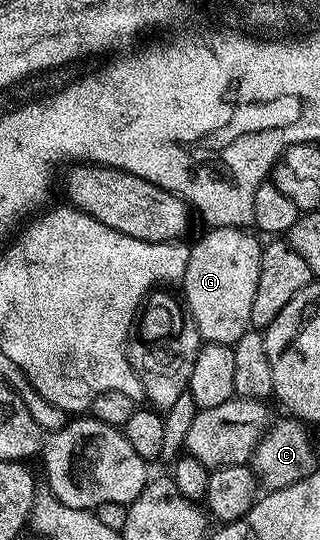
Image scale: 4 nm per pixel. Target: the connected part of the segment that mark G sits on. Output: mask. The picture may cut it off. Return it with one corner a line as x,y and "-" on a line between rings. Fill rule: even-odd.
211,227
206,231
208,233
199,242
191,245
189,263
181,282
181,297
200,338
206,344
221,343
234,347
237,339
252,328
253,295
257,295
263,245
258,241
260,238
246,228

